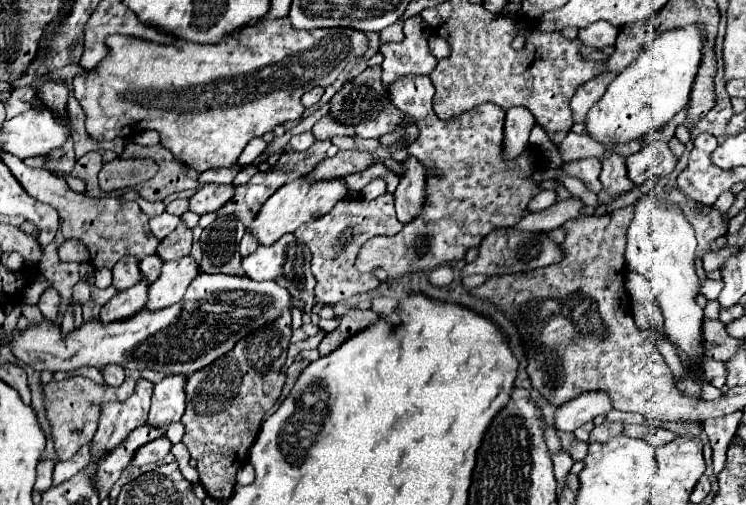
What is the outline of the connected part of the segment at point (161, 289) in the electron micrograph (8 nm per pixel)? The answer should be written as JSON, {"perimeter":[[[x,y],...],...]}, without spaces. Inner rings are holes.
{"perimeter":[[[189,255],[179,261],[165,263],[159,279],[149,285],[145,309],[159,311],[159,309],[165,309],[169,305],[179,303],[197,273],[199,273],[199,269]]]}

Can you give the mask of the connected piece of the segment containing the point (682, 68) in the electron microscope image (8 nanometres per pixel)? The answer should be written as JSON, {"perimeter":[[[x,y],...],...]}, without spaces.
{"perimeter":[[[683,27],[681,31],[665,31],[623,71],[605,95],[589,109],[585,131],[601,145],[623,145],[647,133],[661,131],[667,121],[689,105],[689,91],[699,69],[703,45],[703,27]]]}

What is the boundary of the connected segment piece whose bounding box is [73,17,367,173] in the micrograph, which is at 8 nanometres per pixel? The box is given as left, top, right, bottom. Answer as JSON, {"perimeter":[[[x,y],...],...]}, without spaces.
{"perimeter":[[[287,17],[283,19],[265,19],[257,25],[245,27],[243,31],[239,31],[239,35],[231,35],[227,39],[223,39],[217,45],[195,45],[189,41],[171,41],[171,43],[155,43],[155,41],[145,41],[145,39],[137,39],[137,37],[125,37],[125,35],[111,35],[105,39],[109,53],[105,59],[101,59],[97,63],[95,69],[85,71],[75,75],[73,79],[73,95],[75,99],[81,103],[83,111],[85,111],[85,129],[87,133],[95,139],[95,141],[111,141],[115,137],[127,137],[131,131],[139,133],[143,131],[141,127],[147,129],[155,129],[161,135],[161,145],[167,147],[175,157],[179,157],[185,165],[193,167],[195,171],[203,173],[207,169],[217,169],[217,167],[233,167],[241,155],[241,151],[245,149],[245,145],[255,139],[255,137],[263,137],[265,133],[273,131],[277,125],[283,125],[285,121],[295,121],[303,117],[305,107],[301,105],[301,97],[305,91],[309,91],[315,85],[323,85],[329,87],[337,75],[343,71],[343,67],[359,57],[365,55],[367,51],[367,37],[361,31],[353,31],[353,29],[313,29],[313,31],[297,31],[291,27],[291,21]]]}

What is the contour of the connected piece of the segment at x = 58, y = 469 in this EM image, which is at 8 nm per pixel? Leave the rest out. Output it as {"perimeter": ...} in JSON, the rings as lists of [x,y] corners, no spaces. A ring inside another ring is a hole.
{"perimeter":[[[83,445],[79,449],[79,453],[73,457],[73,459],[67,459],[67,461],[59,461],[53,469],[53,485],[59,485],[67,479],[71,479],[73,475],[77,475],[81,471],[83,465],[87,465],[91,461],[91,455],[89,455],[89,445]]]}

